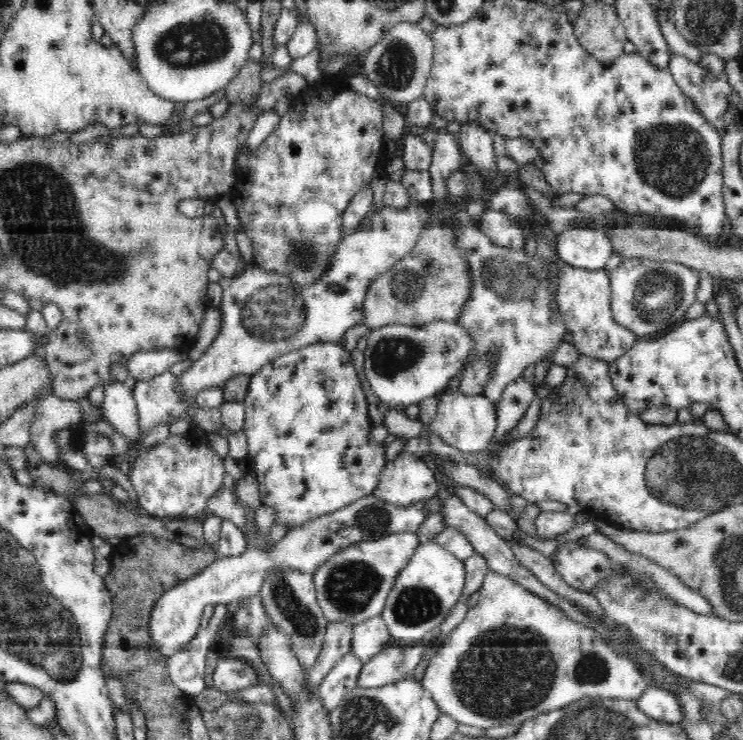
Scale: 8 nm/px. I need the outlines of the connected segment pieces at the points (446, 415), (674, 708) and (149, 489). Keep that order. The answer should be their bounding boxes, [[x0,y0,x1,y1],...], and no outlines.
[[428,387,496,453],[636,685,683,724],[128,435,223,521]]

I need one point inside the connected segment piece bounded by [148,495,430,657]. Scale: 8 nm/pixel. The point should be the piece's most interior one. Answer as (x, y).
(174, 621)

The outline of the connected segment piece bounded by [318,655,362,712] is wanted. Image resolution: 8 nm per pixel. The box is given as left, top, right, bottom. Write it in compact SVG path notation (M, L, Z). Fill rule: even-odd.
M351 655L340 660L318 686L324 707L330 712L342 703L358 684L362 664Z

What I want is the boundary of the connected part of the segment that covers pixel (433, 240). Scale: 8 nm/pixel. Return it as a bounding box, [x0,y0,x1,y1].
[364,228,472,329]

